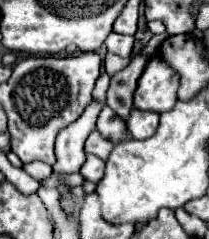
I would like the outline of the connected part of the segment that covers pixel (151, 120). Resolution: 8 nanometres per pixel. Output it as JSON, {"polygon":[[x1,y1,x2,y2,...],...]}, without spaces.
{"polygon":[[133,108,131,110,131,116,127,120,127,126,129,126,129,132,133,138,151,138,159,126,159,114,157,112,143,112,143,110,137,110]]}

